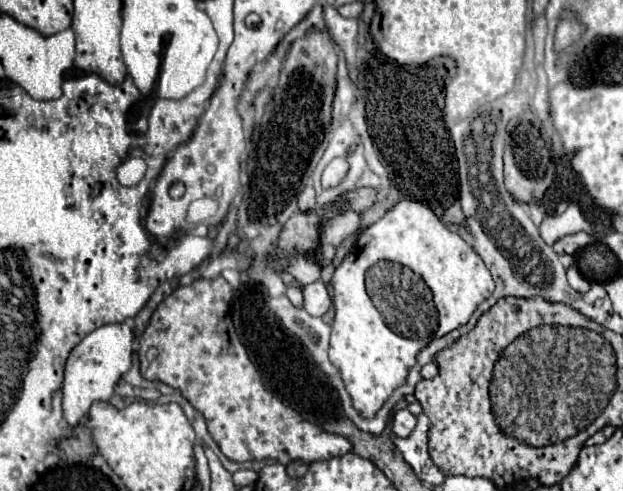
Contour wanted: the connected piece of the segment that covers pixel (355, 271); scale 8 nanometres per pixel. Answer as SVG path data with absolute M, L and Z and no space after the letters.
M410 199L396 203L380 221L362 231L352 253L332 277L336 317L330 337L330 361L342 373L352 407L360 417L372 419L394 389L406 383L408 371L416 365L420 351L432 339L444 337L470 321L476 307L492 295L494 279L482 259L458 233L446 229L424 203Z

